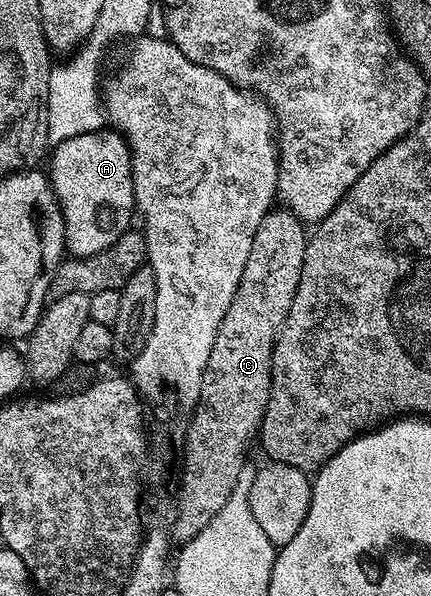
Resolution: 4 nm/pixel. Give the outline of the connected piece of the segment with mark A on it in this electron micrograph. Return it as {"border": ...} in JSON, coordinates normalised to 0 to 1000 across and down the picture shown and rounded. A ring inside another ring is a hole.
{"border":[[[237,218],[155,232],[155,238],[121,250],[111,275],[109,294],[123,304],[123,317],[142,341],[142,357],[151,367],[151,414],[169,430],[230,426],[230,419],[248,419],[248,413],[265,409],[288,389],[302,388],[306,376],[299,374],[309,362],[313,369],[309,262],[299,257],[299,240],[278,221]]]}

